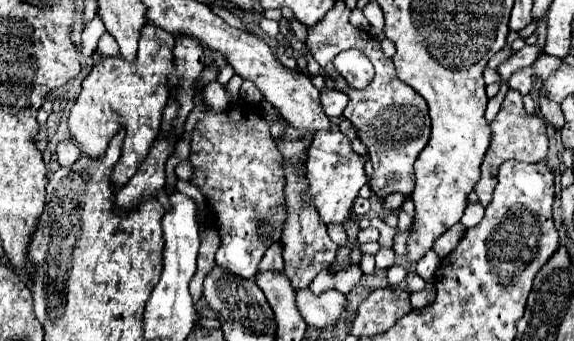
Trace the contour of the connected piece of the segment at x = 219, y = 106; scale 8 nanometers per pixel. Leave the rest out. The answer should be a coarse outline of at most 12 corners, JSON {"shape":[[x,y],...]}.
{"shape":[[207,84],[203,99],[216,113],[229,106],[225,85]]}

